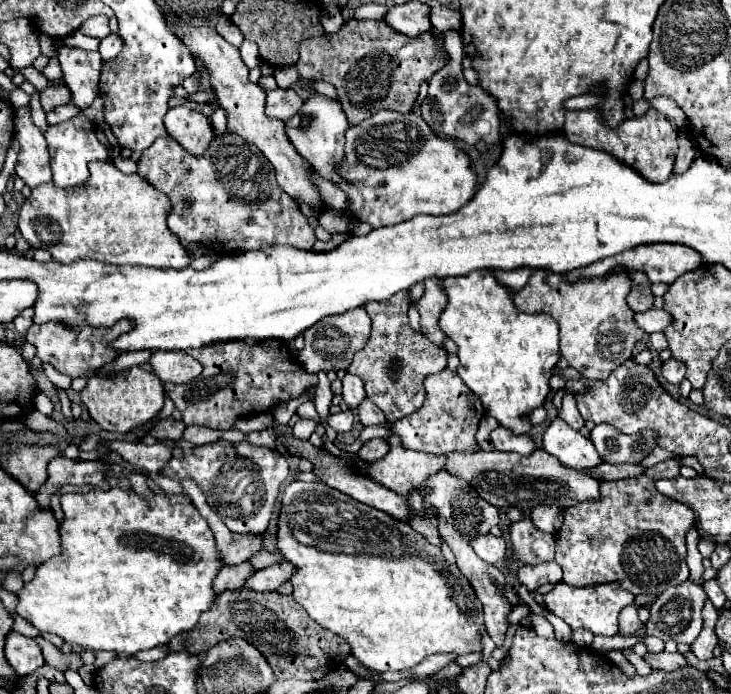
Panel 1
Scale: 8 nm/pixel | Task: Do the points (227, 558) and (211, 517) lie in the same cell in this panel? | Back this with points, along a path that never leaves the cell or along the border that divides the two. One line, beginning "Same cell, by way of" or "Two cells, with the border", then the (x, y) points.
Same cell, by way of (222, 537)

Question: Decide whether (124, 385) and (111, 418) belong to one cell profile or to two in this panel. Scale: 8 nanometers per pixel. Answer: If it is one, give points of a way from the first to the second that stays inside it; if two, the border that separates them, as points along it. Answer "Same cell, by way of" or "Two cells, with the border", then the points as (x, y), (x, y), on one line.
Same cell, by way of (115, 401)

